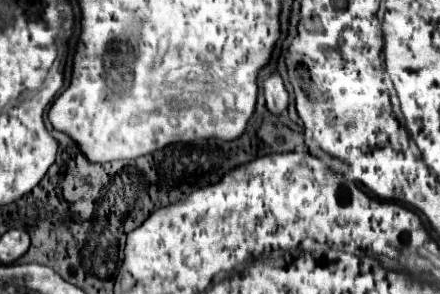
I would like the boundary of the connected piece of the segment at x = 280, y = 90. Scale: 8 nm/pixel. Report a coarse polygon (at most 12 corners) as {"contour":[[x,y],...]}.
{"contour":[[278,73],[264,81],[270,113],[282,115],[290,97]]}

